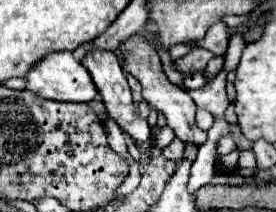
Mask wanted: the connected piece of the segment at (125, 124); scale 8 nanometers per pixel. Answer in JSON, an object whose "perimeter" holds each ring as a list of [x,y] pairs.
{"perimeter":[[[91,50],[83,60],[81,64],[89,70],[93,82],[95,82],[95,88],[99,90],[99,96],[105,104],[105,110],[109,114],[111,120],[115,120],[119,124],[121,130],[125,130],[133,140],[137,142],[145,142],[149,140],[151,136],[151,128],[147,124],[145,118],[141,118],[135,110],[135,102],[133,102],[133,96],[131,96],[131,88],[125,80],[125,74],[123,74],[123,68],[119,64],[119,58],[113,54],[113,52],[107,52],[107,50]]]}

